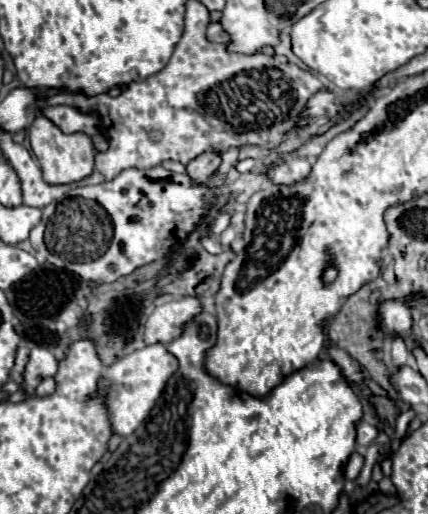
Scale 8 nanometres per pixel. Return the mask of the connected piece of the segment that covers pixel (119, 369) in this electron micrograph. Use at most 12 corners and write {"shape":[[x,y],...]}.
{"shape":[[163,343],[103,373],[113,433],[131,435],[177,371]]}

